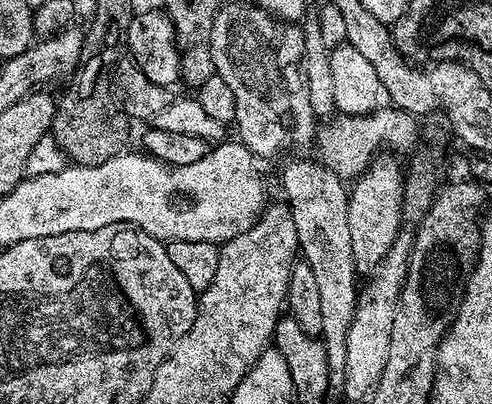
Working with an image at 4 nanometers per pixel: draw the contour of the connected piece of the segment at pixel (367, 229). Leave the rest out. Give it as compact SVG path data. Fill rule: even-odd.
M388 151L373 157L366 172L355 178L348 195L350 247L354 247L354 263L360 275L370 275L375 271L378 263L386 259L386 251L390 251L394 239L402 231L406 173L400 170L395 159Z

